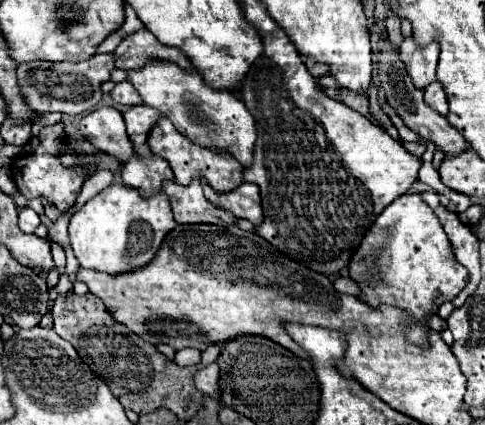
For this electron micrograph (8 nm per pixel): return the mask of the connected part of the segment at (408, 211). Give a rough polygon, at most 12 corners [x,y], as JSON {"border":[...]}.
{"border":[[421,193],[383,209],[349,263],[361,301],[417,321],[467,283]]}

